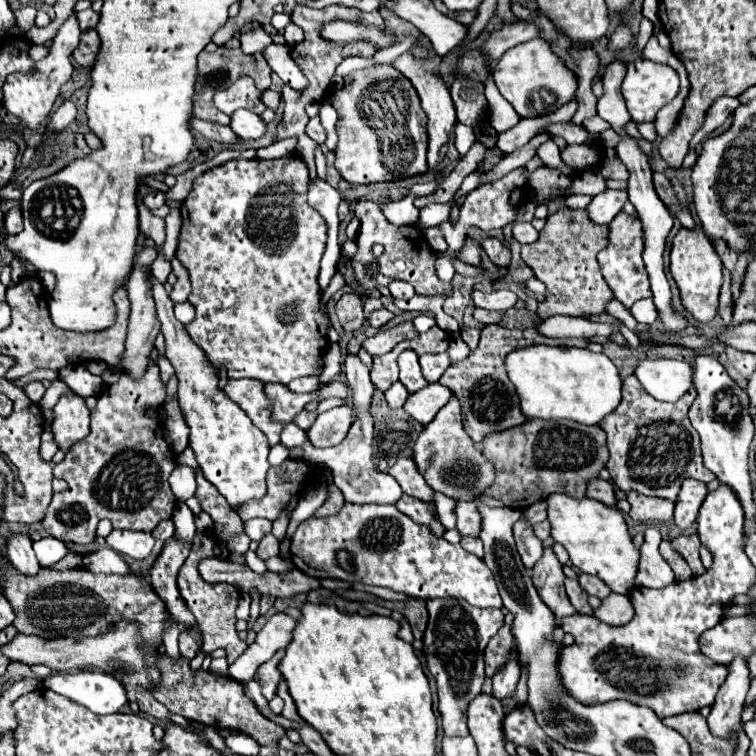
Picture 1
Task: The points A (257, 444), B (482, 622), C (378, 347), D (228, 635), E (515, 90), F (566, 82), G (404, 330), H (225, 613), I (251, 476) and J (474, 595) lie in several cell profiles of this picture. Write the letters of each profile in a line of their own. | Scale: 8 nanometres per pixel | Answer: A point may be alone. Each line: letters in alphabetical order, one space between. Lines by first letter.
A I
B
C G
D H
E F
J

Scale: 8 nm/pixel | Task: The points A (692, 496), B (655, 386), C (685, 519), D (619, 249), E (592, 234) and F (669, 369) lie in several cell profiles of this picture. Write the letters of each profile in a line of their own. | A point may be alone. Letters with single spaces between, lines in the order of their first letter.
A C
B F
D
E

